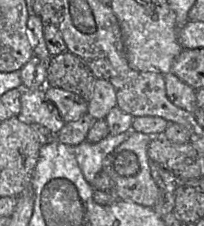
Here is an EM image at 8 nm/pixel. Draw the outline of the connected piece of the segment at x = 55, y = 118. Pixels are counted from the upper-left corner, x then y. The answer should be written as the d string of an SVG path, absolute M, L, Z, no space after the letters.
M24 88L20 101L21 112L17 118L26 124L40 124L54 134L65 125L55 105L46 98L43 88Z

